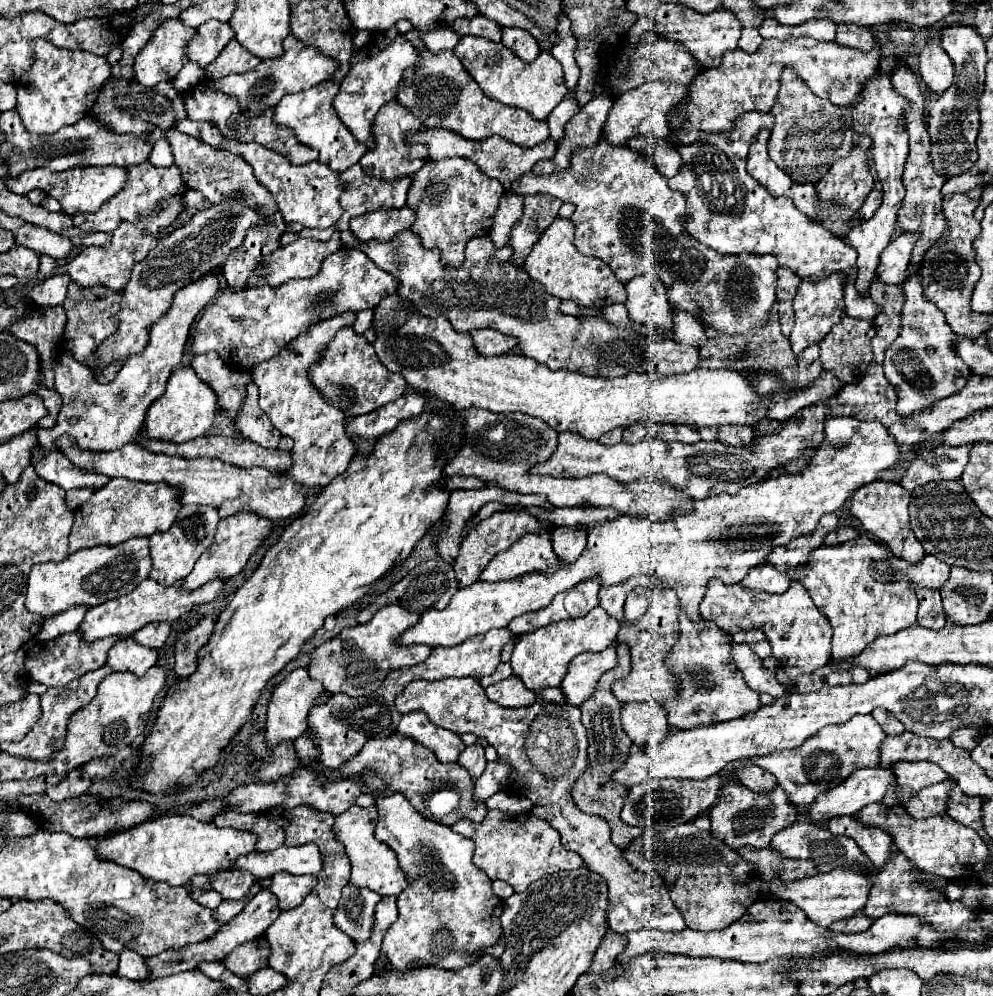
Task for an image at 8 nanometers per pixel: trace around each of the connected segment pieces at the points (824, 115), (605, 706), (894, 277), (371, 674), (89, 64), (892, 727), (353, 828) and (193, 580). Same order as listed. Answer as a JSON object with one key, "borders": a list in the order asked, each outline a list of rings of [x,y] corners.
{"borders":[[[[793,68],[781,72],[781,90],[771,108],[775,128],[769,138],[769,156],[789,176],[815,176],[815,182],[831,168],[831,164],[849,154],[853,146],[851,112],[815,96]]],[[[617,642],[617,646],[619,646],[619,666],[615,670],[609,670],[607,674],[603,674],[595,694],[579,706],[581,712],[583,712],[581,722],[587,728],[589,748],[587,748],[587,768],[581,774],[581,778],[573,784],[571,798],[573,798],[573,802],[577,804],[579,810],[605,818],[609,828],[611,828],[613,844],[619,846],[619,848],[625,848],[625,846],[631,844],[631,840],[643,836],[643,828],[629,826],[619,818],[619,812],[621,812],[621,808],[627,800],[627,788],[625,786],[615,786],[615,782],[611,782],[611,770],[617,770],[617,766],[623,766],[623,762],[627,760],[627,750],[631,746],[631,740],[627,738],[627,734],[623,732],[621,722],[619,722],[621,702],[615,698],[615,694],[611,690],[611,686],[617,680],[623,680],[631,672],[631,660],[629,660],[627,646],[623,646],[623,642]]],[[[903,232],[887,246],[887,250],[883,250],[881,262],[877,268],[883,282],[903,284],[903,280],[907,278],[909,264],[911,264],[911,250],[919,238],[921,238],[921,234]]],[[[395,604],[383,606],[377,610],[377,614],[371,618],[371,622],[343,628],[339,636],[317,646],[309,654],[307,672],[311,674],[311,678],[319,680],[329,694],[343,692],[343,694],[349,694],[353,698],[367,696],[381,686],[381,682],[389,670],[419,664],[429,656],[429,652],[431,652],[429,646],[423,646],[423,644],[403,646],[403,644],[399,644],[399,636],[407,628],[415,626],[419,622],[419,618],[421,618],[419,614],[409,612],[409,610],[395,606]]],[[[43,38],[33,40],[31,46],[35,50],[35,62],[27,70],[27,74],[23,74],[17,82],[17,106],[15,106],[15,110],[19,112],[27,132],[53,134],[59,128],[63,128],[67,124],[75,124],[77,120],[81,120],[81,112],[85,114],[85,108],[91,108],[91,104],[93,104],[93,98],[91,98],[91,102],[83,104],[85,96],[99,96],[101,86],[111,76],[111,66],[103,56],[95,56],[95,54],[85,52],[85,50],[63,50],[63,48],[57,48]]],[[[873,710],[871,716],[879,722],[879,726],[881,726],[881,728],[885,730],[885,734],[889,734],[889,736],[899,736],[899,734],[905,732],[905,726],[903,726],[893,714],[889,714],[887,710]]],[[[351,806],[343,814],[335,816],[333,834],[345,846],[345,852],[351,860],[349,884],[351,886],[367,886],[369,890],[373,890],[381,896],[389,896],[389,894],[399,896],[407,886],[407,878],[397,864],[395,852],[387,844],[383,844],[375,838],[375,826],[377,826],[377,808],[375,806],[369,806],[369,808]]],[[[247,510],[219,520],[217,534],[213,538],[213,546],[209,546],[209,550],[205,550],[201,554],[201,558],[195,562],[191,574],[183,580],[181,590],[197,590],[197,588],[201,588],[203,584],[207,584],[207,582],[211,582],[215,578],[227,580],[227,578],[239,574],[243,570],[245,562],[249,560],[249,556],[259,548],[261,540],[271,532],[271,528],[273,528],[271,520],[261,518],[257,514],[249,514]]]]}

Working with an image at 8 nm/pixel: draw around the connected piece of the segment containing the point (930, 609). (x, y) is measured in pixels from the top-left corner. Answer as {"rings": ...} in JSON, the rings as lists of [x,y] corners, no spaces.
{"rings":[[[917,590],[919,594],[919,612],[917,612],[917,624],[925,628],[943,628],[945,626],[945,614],[941,606],[941,596],[935,590]]]}

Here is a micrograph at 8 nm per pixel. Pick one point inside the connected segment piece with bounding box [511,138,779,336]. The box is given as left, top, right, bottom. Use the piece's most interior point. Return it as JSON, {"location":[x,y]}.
{"location":[625,214]}

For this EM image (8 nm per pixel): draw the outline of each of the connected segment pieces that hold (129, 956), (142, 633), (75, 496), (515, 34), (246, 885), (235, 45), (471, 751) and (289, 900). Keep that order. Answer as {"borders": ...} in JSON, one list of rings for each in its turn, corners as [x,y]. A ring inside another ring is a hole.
{"borders":[[[[127,950],[121,954],[121,962],[119,962],[119,970],[115,972],[123,978],[135,978],[135,980],[143,980],[147,978],[147,962],[143,956],[135,954],[133,950]]],[[[153,622],[153,624],[147,624],[143,630],[139,630],[133,638],[139,640],[139,644],[157,650],[157,648],[161,648],[165,644],[169,632],[171,632],[169,622]]],[[[71,490],[71,492],[67,494],[67,506],[69,506],[71,510],[75,510],[75,508],[81,506],[83,502],[87,502],[87,500],[91,498],[91,494],[93,494],[93,490]]],[[[511,26],[511,28],[503,28],[501,32],[503,36],[503,44],[509,46],[521,60],[525,62],[533,62],[539,54],[539,46],[537,46],[537,40],[531,38],[531,34],[523,28],[517,28],[517,26]]],[[[225,870],[213,878],[213,890],[217,890],[223,898],[241,900],[243,896],[247,896],[253,882],[255,878],[251,878],[251,874],[243,870]]],[[[233,38],[223,52],[219,54],[219,58],[205,68],[205,78],[207,80],[221,80],[227,74],[245,74],[249,70],[255,70],[255,66],[261,60],[255,58],[251,52],[247,52],[243,46],[239,46],[239,42]]],[[[473,744],[473,746],[467,746],[461,756],[459,756],[459,764],[471,774],[473,780],[477,780],[485,766],[487,766],[487,760],[485,760],[485,750],[481,744]]],[[[277,872],[275,876],[271,876],[269,890],[277,896],[281,910],[291,910],[305,900],[305,896],[315,888],[315,884],[315,876],[295,876],[287,872]]]]}

